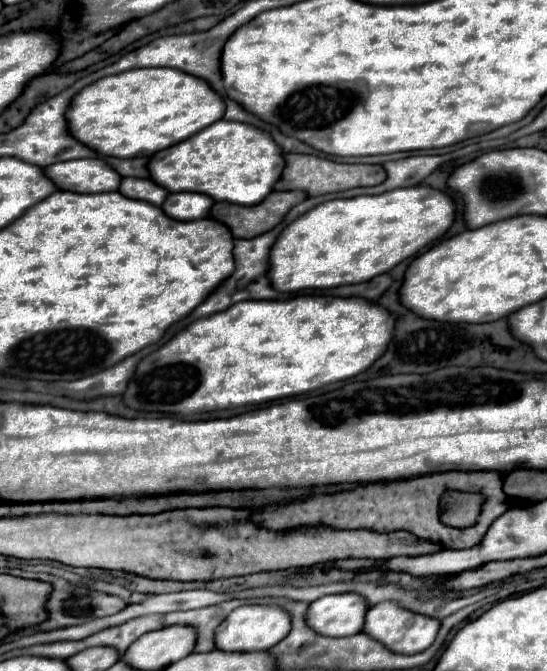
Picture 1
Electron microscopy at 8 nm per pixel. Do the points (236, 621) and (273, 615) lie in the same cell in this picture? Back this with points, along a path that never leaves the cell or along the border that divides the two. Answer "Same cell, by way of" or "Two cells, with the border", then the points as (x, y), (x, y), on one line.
Same cell, by way of (239, 617), (257, 614)

